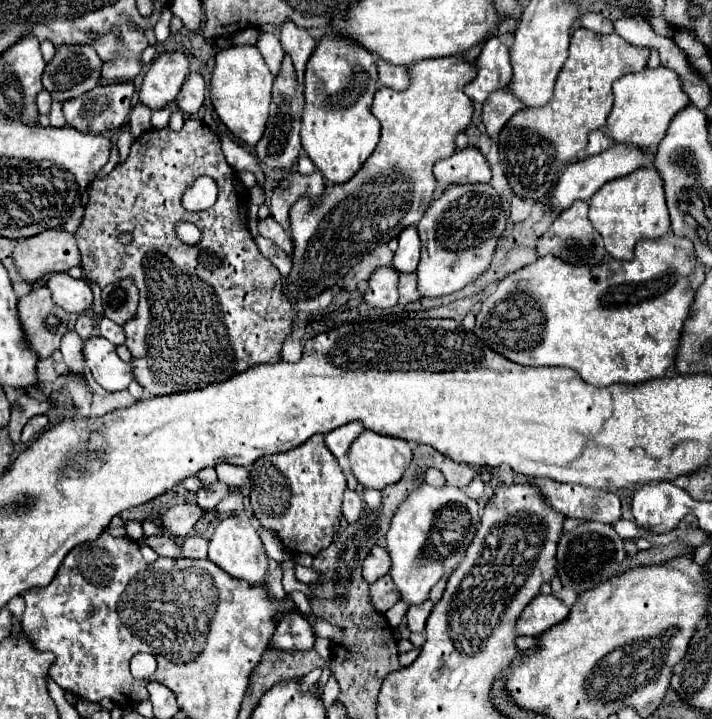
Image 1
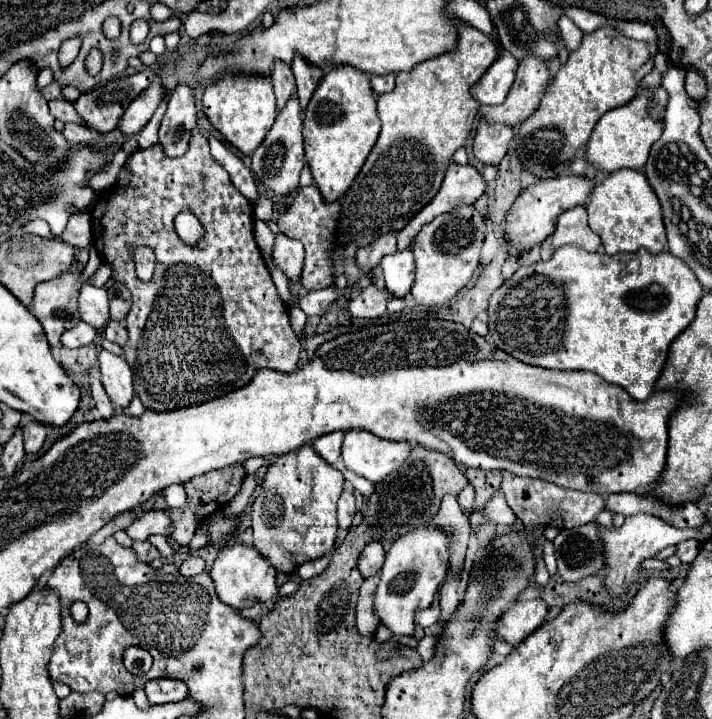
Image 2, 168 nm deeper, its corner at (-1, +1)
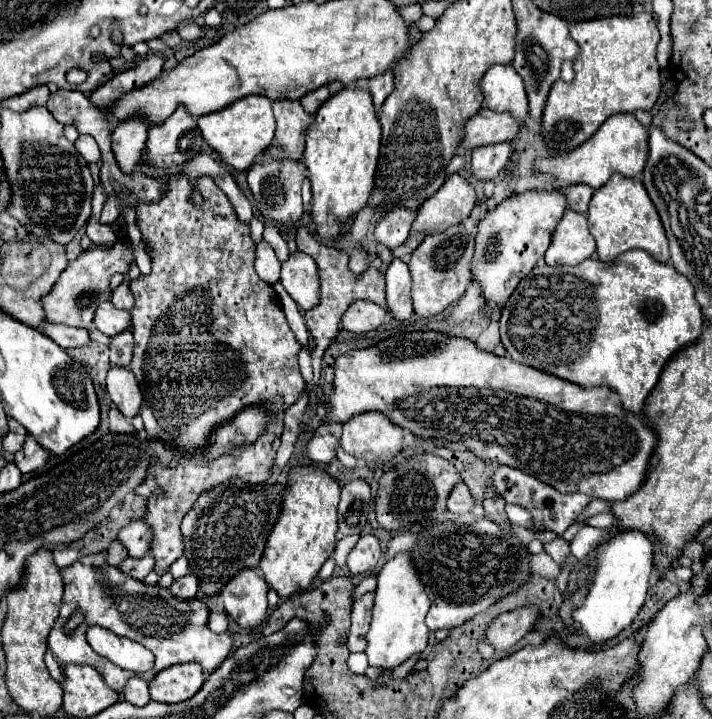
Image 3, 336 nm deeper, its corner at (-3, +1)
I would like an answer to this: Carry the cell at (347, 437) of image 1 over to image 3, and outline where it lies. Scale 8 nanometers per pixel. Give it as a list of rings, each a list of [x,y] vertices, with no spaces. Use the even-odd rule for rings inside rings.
[[[314,433],[312,439],[308,441],[308,447],[306,447],[306,455],[310,457],[312,463],[332,463],[336,459],[336,449],[338,449],[338,437],[326,433],[326,435],[320,435],[320,433]]]

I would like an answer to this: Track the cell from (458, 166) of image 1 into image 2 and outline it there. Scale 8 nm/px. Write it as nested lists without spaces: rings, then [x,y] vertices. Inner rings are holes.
[[[452,163],[444,175],[442,187],[438,195],[428,203],[400,233],[398,233],[398,251],[404,251],[412,245],[414,237],[422,229],[422,225],[430,223],[434,217],[442,213],[450,213],[454,207],[472,205],[484,193],[486,183],[482,175],[472,165],[456,165]]]

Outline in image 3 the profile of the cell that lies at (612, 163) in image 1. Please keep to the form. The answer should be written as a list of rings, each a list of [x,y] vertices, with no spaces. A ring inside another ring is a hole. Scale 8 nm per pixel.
[[[524,191],[504,199],[498,207],[478,223],[476,251],[472,259],[472,275],[480,281],[486,303],[504,305],[516,285],[532,271],[536,261],[544,257],[552,233],[568,209],[568,199],[562,191]]]

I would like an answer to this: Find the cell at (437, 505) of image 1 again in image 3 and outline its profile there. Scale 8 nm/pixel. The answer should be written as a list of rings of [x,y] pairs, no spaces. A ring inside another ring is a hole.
[[[400,551],[378,573],[372,621],[366,637],[368,663],[382,669],[394,669],[414,653],[422,653],[428,643],[428,627],[424,623],[428,609],[430,599],[424,591],[424,583],[416,571],[416,565],[412,563],[412,551]]]

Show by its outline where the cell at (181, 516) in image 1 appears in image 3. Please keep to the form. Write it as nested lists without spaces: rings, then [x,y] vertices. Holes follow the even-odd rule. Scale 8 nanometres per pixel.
[[[146,519],[140,521],[132,521],[128,523],[120,533],[118,539],[126,545],[130,557],[144,557],[150,551],[150,543],[152,543],[152,529],[148,527]]]

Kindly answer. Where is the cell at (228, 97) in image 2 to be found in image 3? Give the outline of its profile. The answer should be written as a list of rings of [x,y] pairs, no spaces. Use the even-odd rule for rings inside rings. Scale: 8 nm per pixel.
[[[260,95],[242,97],[236,103],[230,103],[228,107],[224,107],[220,111],[200,115],[198,127],[200,127],[206,143],[220,153],[224,163],[228,163],[230,167],[234,167],[238,171],[244,171],[254,163],[254,159],[274,139],[276,121],[274,121],[274,113],[272,113],[272,101],[268,97],[260,97]]]

